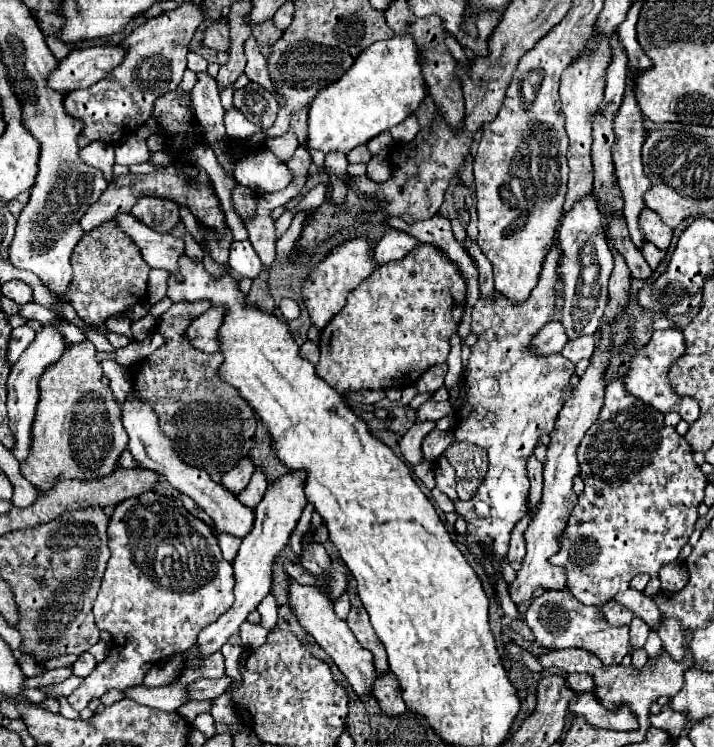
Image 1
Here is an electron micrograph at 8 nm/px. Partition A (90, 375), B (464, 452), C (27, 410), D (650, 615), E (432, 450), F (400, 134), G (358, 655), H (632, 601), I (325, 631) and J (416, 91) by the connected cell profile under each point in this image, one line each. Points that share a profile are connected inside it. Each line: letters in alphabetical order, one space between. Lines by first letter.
A
B
C
D H
E
F
G I
J

